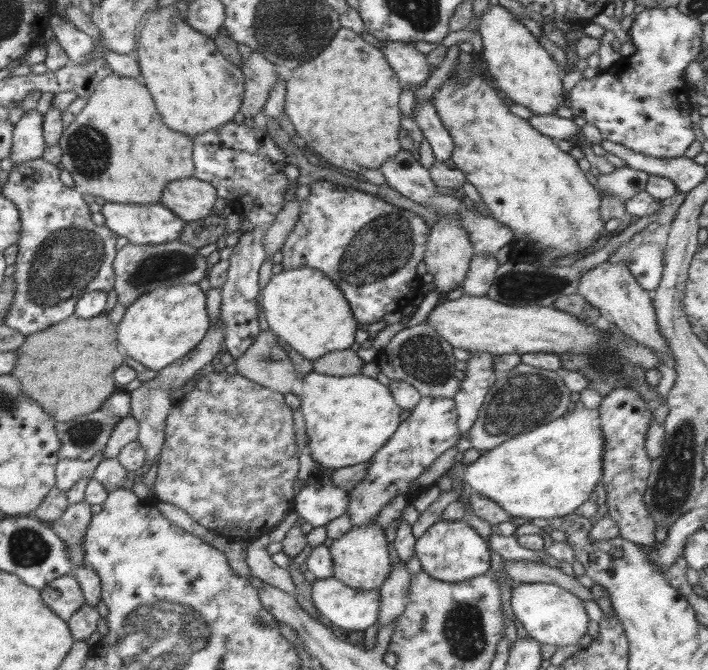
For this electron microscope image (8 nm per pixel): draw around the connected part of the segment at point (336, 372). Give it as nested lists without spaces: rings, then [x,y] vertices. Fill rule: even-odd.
[[[352,349],[334,350],[312,361],[314,372],[328,376],[352,376],[360,373],[364,365]]]

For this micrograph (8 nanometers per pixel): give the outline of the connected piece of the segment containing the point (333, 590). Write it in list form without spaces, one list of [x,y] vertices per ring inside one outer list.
[[[333,577],[317,579],[312,585],[312,602],[321,616],[349,634],[377,622],[380,601],[380,590],[358,591]]]

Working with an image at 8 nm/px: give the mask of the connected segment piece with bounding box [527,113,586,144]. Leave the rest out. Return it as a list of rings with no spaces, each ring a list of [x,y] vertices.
[[[554,113],[550,115],[534,115],[527,120],[534,130],[549,136],[555,142],[559,140],[569,140],[572,143],[578,143],[586,140],[581,129],[576,125],[573,119],[561,118]]]

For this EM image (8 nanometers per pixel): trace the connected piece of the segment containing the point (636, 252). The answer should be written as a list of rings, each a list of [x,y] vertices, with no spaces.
[[[638,245],[623,263],[644,290],[652,292],[660,284],[664,261],[663,250],[658,245]]]

